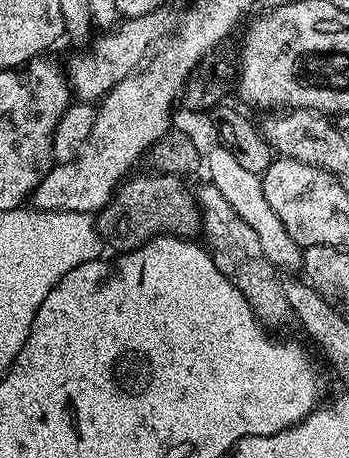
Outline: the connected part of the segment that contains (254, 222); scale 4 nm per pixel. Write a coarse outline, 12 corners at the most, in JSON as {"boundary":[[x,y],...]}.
{"boundary":[[216,145],[209,181],[256,230],[279,269],[302,266],[293,241],[265,198],[262,178]]}

